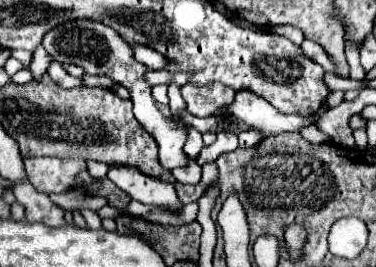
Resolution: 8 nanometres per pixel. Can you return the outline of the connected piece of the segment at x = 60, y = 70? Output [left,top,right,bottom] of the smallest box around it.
[48,61,82,89]

